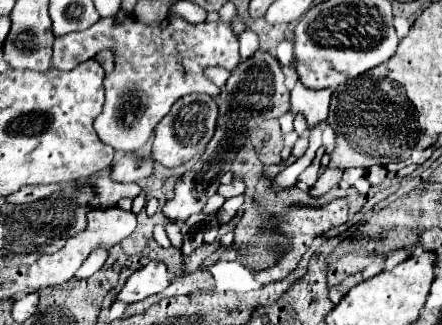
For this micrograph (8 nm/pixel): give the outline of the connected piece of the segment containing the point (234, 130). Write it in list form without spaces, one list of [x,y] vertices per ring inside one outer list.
[[[259,51],[255,57],[239,63],[239,67],[229,77],[227,87],[219,95],[219,99],[221,99],[221,103],[219,103],[217,131],[215,131],[213,139],[209,141],[209,147],[205,149],[201,159],[191,167],[191,171],[187,171],[177,181],[175,197],[161,207],[161,213],[169,221],[183,223],[183,221],[187,221],[189,215],[199,213],[203,209],[203,205],[207,203],[207,199],[217,193],[217,189],[221,185],[219,183],[221,175],[225,175],[231,169],[231,163],[233,163],[237,151],[241,149],[243,141],[247,139],[249,131],[253,127],[261,125],[263,121],[281,117],[283,113],[291,111],[289,91],[283,85],[283,71],[281,71],[277,59],[271,57],[269,53],[263,53],[263,51]]]

